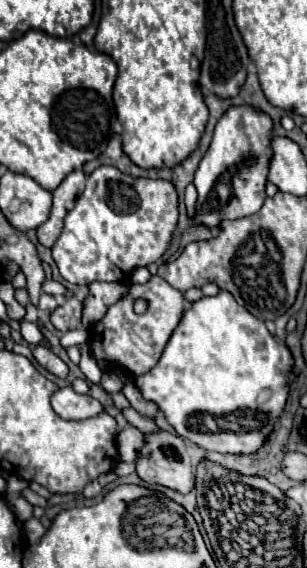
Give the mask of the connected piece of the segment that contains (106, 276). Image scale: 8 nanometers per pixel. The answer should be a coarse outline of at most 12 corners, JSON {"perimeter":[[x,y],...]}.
{"perimeter":[[88,176],[52,256],[70,284],[128,282],[178,222],[172,182]]}

